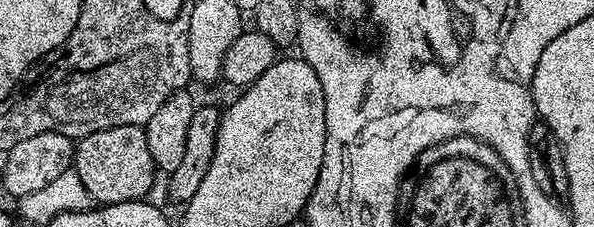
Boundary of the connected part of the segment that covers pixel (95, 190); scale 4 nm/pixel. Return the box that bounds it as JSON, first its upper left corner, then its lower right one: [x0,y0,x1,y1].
[72,124,159,205]

